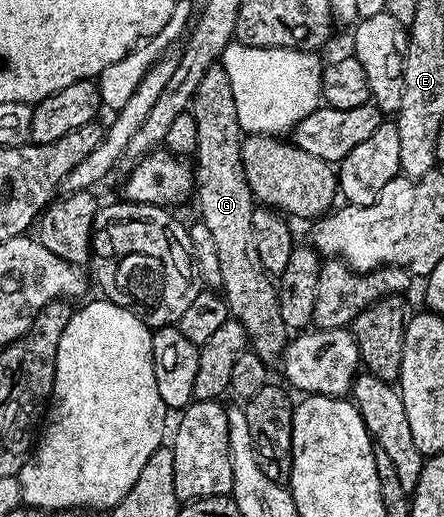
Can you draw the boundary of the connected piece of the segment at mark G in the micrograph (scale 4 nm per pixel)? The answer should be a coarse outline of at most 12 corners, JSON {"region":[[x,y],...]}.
{"region":[[225,67],[203,72],[191,113],[195,199],[220,289],[267,364],[290,331],[255,248],[255,199]]}

